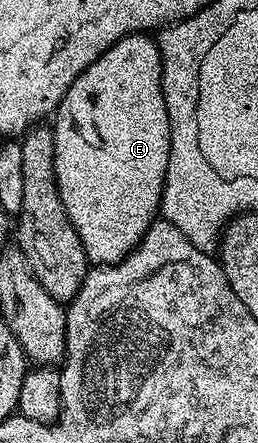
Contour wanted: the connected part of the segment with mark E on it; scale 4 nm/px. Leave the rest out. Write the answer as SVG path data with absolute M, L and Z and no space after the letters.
M148 34L124 36L118 42L114 42L114 46L110 46L110 50L106 50L106 54L102 54L96 59L85 72L78 74L78 78L74 78L74 82L66 90L59 108L54 113L55 120L56 124L54 123L52 128L54 134L54 170L62 198L62 206L66 210L74 230L78 230L78 238L82 242L84 253L88 255L89 261L96 266L117 264L120 260L125 260L140 245L146 230L158 218L160 199L164 193L164 179L170 158L170 118L166 110L166 98L162 86L162 58L160 57L159 43Z

